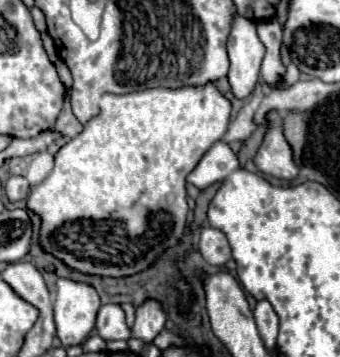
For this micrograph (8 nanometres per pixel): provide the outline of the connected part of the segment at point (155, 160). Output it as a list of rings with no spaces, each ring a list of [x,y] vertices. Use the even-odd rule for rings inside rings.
[[[215,85],[103,95],[101,115],[57,151],[51,175],[35,185],[27,197],[27,209],[41,217],[39,247],[85,275],[131,277],[147,271],[169,247],[179,245],[189,213],[185,177],[203,153],[225,135],[229,115],[231,103]],[[107,221],[119,221],[119,227],[107,227]]]

